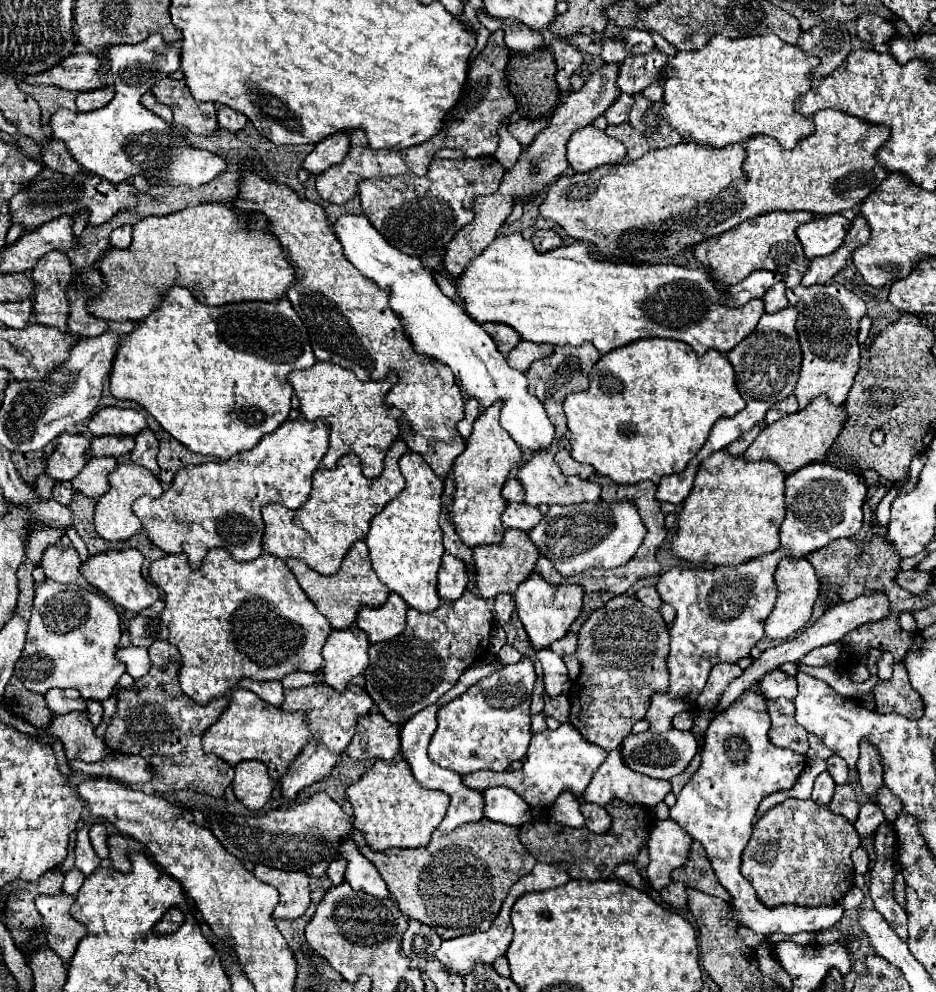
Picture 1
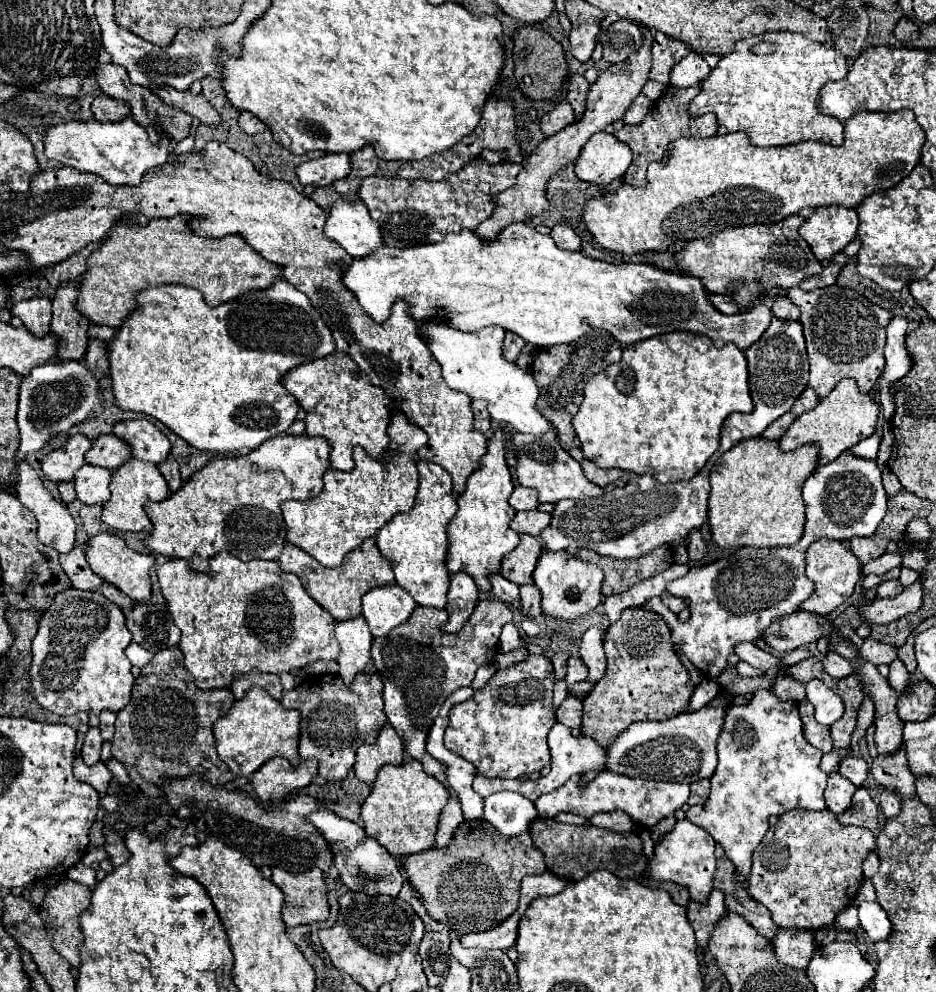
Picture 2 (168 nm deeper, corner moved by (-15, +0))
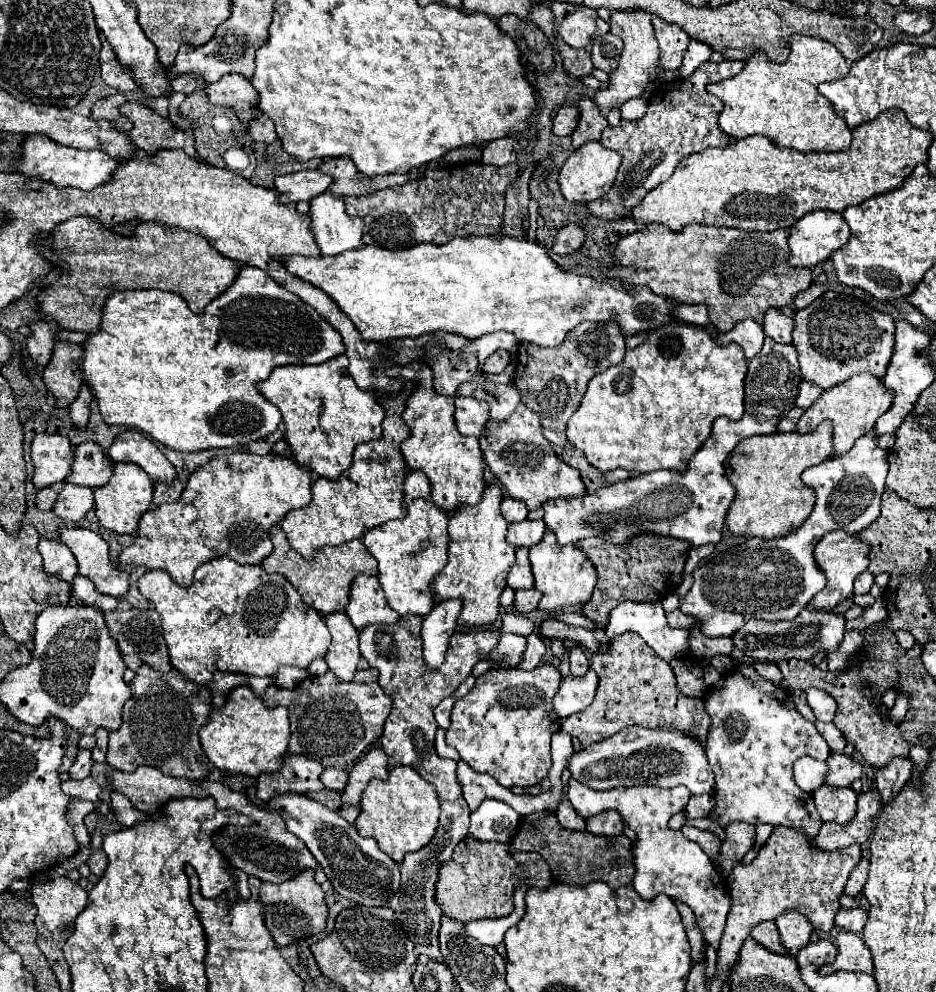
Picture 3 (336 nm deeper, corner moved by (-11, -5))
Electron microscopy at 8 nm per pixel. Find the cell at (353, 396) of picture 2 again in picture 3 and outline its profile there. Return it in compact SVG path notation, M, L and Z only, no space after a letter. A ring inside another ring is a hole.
M337 355L321 365L277 367L263 383L259 383L259 391L281 409L285 441L291 445L293 457L321 477L341 477L341 473L351 467L355 445L381 439L385 409L375 393L363 391L355 385L353 377L347 373L345 355Z

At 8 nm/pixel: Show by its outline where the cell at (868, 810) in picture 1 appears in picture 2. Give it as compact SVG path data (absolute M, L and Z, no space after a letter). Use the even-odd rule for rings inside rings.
M883 790L879 806L881 806L881 812L885 814L885 818L891 818L891 816L897 816L897 814L899 814L899 810L901 810L901 800L899 800L897 792L893 792L893 790Z

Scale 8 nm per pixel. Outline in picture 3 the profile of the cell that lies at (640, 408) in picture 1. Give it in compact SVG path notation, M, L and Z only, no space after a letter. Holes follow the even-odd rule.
M671 323L657 331L631 335L627 337L625 359L589 381L585 397L567 425L569 443L581 449L587 461L603 473L615 469L627 469L633 475L651 473L657 469L685 473L687 461L701 449L717 417L743 417L745 373L747 359L743 357L741 347L735 343L719 347L713 343L707 329L697 325Z

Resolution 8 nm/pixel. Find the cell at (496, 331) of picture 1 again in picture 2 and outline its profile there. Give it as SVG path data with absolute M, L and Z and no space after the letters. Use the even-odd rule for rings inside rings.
M507 332L505 344L503 344L503 358L505 358L507 362L515 362L517 356L521 354L521 348L523 348L523 346L525 346L525 340L523 340L523 338Z

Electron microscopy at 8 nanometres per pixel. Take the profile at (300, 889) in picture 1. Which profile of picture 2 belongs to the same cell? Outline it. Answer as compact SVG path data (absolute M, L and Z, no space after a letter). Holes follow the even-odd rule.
M273 868L271 882L279 886L285 894L281 918L287 928L329 918L327 888L323 872L319 868L311 868L303 874L291 874L281 868Z

